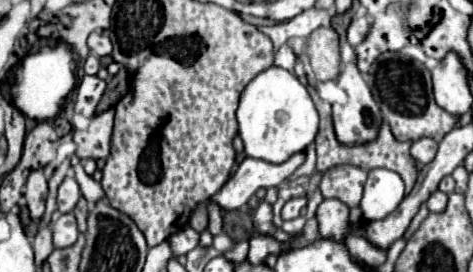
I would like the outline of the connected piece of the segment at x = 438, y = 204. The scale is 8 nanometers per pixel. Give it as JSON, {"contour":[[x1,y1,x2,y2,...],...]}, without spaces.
{"contour":[[435,190,435,192,429,196,429,200,427,200,425,204,427,204,429,212,433,212,433,214,441,214,441,212,445,210,445,206,447,206,447,200,449,200,447,194]]}

